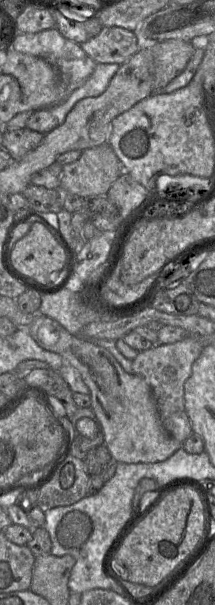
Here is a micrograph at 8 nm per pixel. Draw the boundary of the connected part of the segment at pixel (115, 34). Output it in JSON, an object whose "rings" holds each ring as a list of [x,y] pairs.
{"rings":[[[103,26],[98,35],[80,46],[96,63],[121,65],[139,50],[139,40],[133,31]]]}

